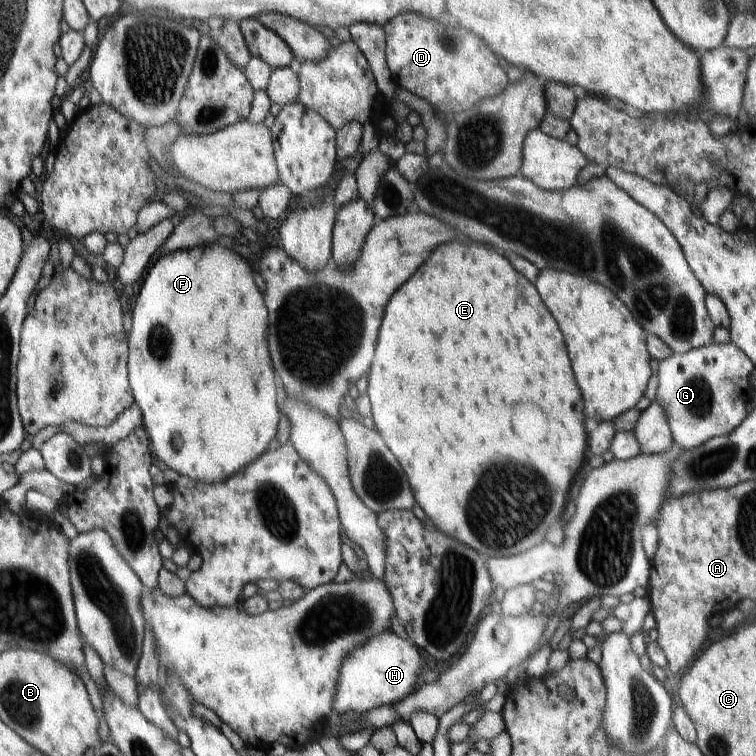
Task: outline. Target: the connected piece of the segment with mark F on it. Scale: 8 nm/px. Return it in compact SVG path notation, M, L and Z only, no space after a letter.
M219 244L196 246L190 250L176 250L170 254L163 254L154 266L151 266L142 285L139 295L135 298L135 307L132 310L132 328L128 332L127 349L129 354L128 372L129 382L136 404L138 404L144 429L148 433L154 454L172 470L178 474L194 480L212 483L239 472L243 465L254 462L268 451L270 442L276 438L276 428L280 422L280 413L276 405L276 378L272 370L272 362L268 356L266 346L266 308L260 296L260 290L254 284L252 270L249 262L244 258L242 251L230 250Z

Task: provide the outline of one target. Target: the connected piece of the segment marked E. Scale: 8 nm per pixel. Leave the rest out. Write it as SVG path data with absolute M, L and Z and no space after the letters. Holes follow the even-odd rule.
M466 239L440 244L428 256L428 260L394 292L390 302L386 305L376 341L376 354L374 354L372 366L368 369L368 382L365 384L366 393L371 402L375 428L382 434L386 446L406 473L414 501L442 534L458 538L460 542L472 546L474 550L486 556L512 556L512 554L520 554L540 544L544 540L544 534L562 520L564 502L566 502L564 498L568 495L576 474L579 474L589 457L588 436L586 436L586 424L584 424L587 418L584 414L582 390L576 386L577 380L574 380L558 324L552 318L552 314L546 310L538 294L532 282L514 270L514 266L504 255L498 254L488 245L483 246L482 243ZM520 402L534 402L544 412L544 418L548 422L544 438L540 438L536 444L526 444L524 440L520 440L514 428L510 426L512 410ZM518 530L522 538L522 548L516 548Z

